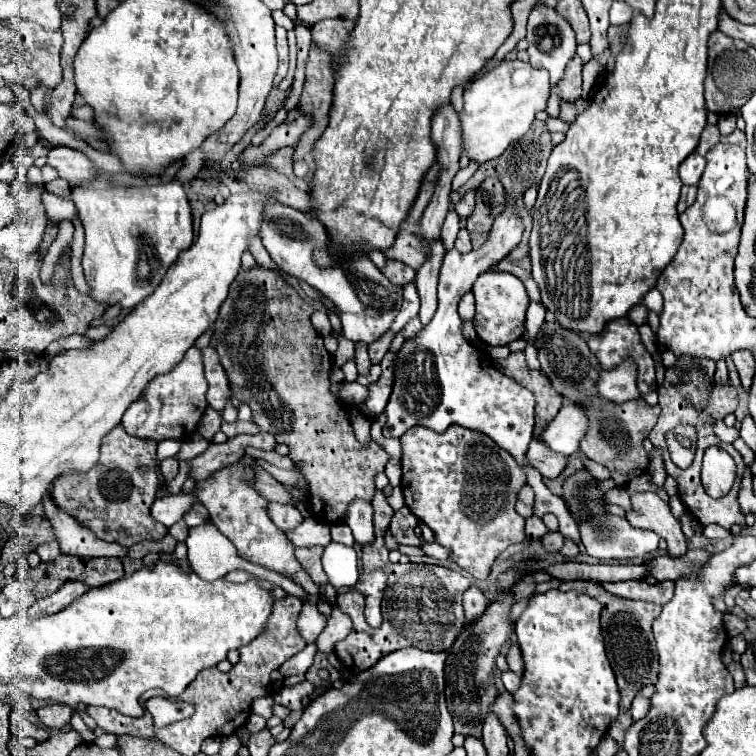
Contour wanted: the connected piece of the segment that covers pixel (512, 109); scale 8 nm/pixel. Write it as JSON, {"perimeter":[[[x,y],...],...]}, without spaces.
{"perimeter":[[[519,59],[513,61],[501,61],[497,67],[483,71],[481,75],[477,75],[469,87],[465,87],[465,109],[461,113],[461,129],[463,129],[463,137],[465,137],[465,151],[469,155],[469,159],[475,159],[477,163],[485,163],[491,161],[495,157],[499,157],[513,141],[521,139],[529,127],[535,121],[535,115],[539,111],[545,111],[547,101],[549,101],[549,91],[551,91],[551,83],[549,83],[549,73],[545,73],[545,69],[535,69],[529,63],[523,63]]]}

